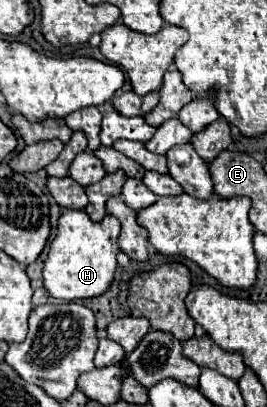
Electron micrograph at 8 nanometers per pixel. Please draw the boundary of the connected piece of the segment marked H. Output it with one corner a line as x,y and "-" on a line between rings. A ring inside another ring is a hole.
65,208
57,220
57,234
49,246
43,268
43,280
49,294
65,302
103,294
109,288
117,266
117,236
119,222
111,214
107,214
101,222
91,222
83,210

